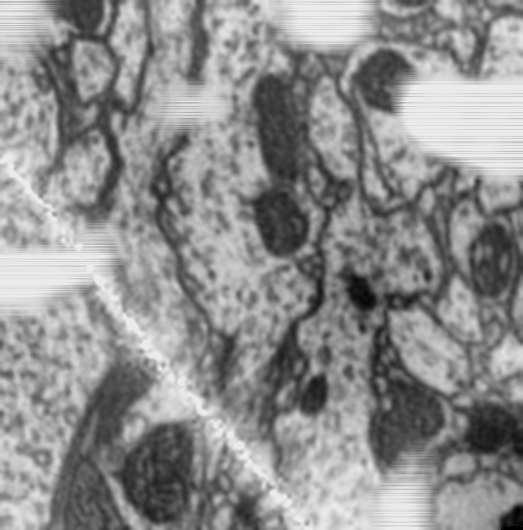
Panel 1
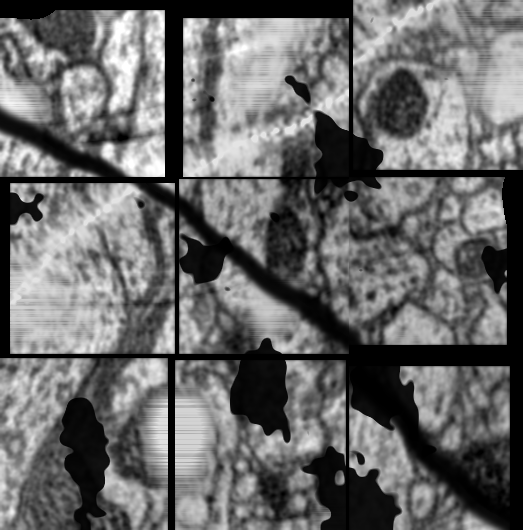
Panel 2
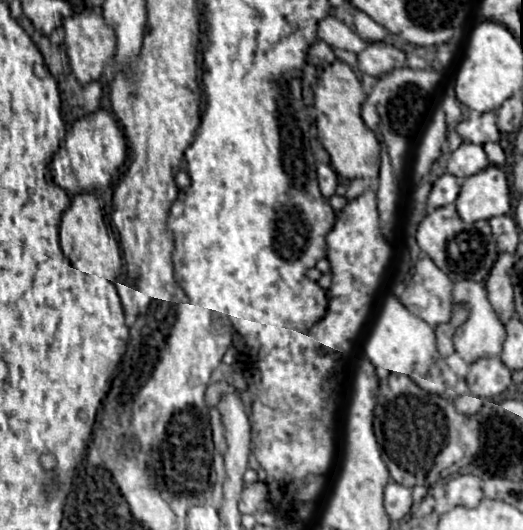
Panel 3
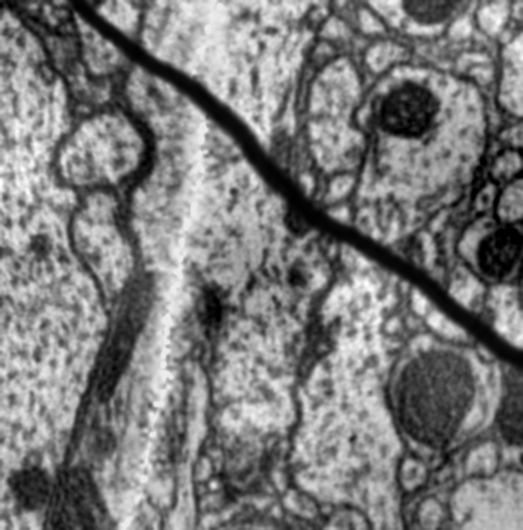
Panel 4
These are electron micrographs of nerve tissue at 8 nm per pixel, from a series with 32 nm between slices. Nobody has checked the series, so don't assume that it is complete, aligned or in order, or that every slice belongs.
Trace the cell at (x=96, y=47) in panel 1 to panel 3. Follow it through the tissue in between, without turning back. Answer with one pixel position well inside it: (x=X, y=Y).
(x=91, y=40)

